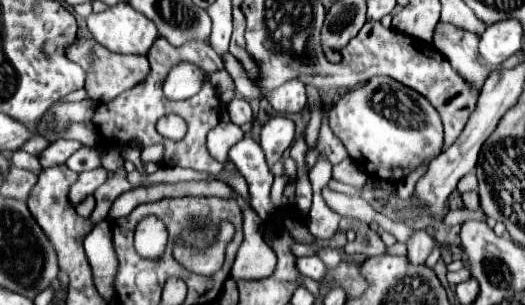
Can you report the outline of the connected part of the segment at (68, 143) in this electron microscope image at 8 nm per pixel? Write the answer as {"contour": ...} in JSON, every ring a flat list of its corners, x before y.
{"contour":[[56,140,40,154,40,164,42,164,42,168,64,164,80,148,82,148,82,144,78,140]]}

